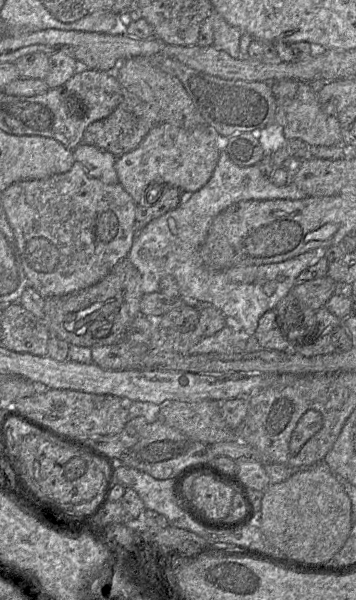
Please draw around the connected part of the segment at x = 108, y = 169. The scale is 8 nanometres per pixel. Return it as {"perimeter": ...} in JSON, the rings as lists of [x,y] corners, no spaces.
{"perimeter":[[[83,142],[72,152],[75,161],[79,162],[91,177],[107,184],[118,183],[115,169],[116,156],[106,150]]]}

